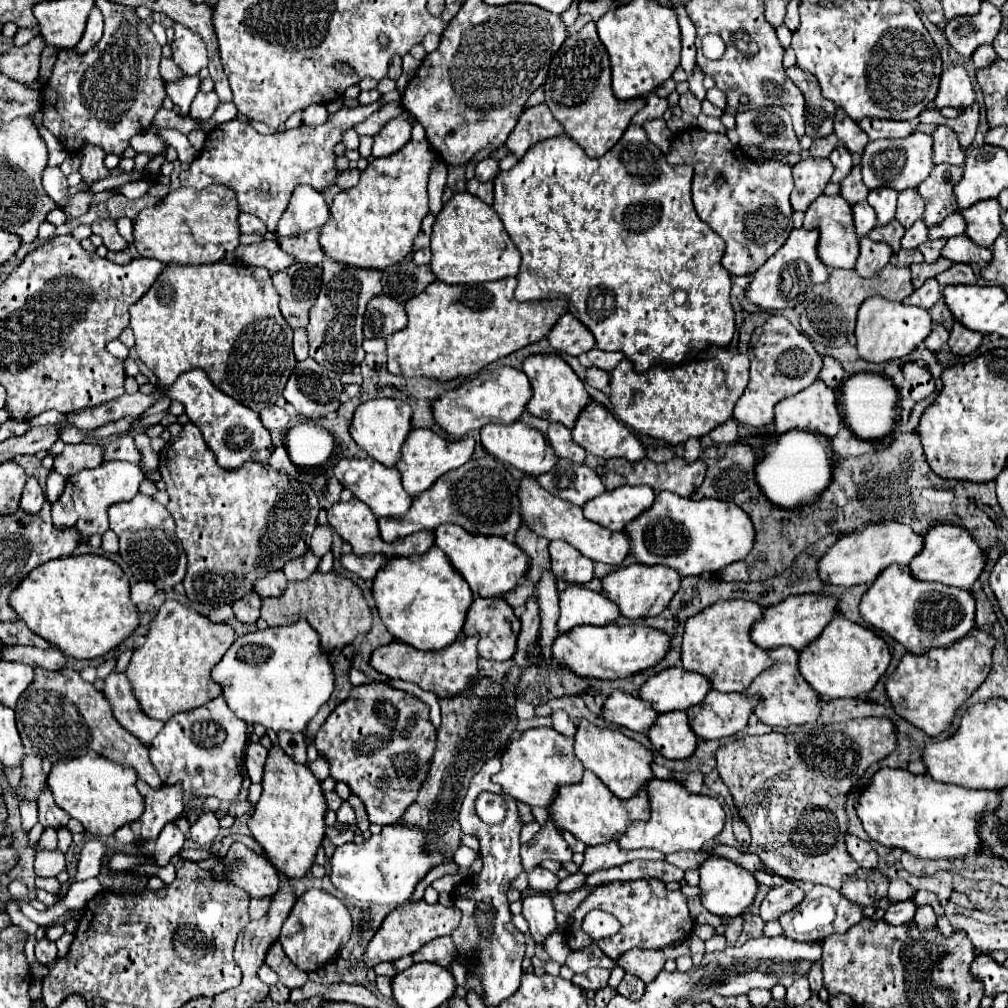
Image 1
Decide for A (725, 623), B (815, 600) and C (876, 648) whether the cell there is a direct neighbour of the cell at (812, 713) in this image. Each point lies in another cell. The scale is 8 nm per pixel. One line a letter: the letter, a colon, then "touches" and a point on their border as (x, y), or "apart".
A: touches (762, 670)
B: touches (784, 645)
C: touches (805, 678)

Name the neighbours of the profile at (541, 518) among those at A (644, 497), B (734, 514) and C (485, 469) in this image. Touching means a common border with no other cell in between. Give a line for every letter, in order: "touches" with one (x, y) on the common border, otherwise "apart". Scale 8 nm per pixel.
A: touches (599, 523)
B: touches (629, 540)
C: touches (519, 500)

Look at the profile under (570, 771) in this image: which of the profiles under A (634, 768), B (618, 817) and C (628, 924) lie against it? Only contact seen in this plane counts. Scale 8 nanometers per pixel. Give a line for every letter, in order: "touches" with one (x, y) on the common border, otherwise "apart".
A: touches (575, 754)
B: touches (566, 784)
C: apart

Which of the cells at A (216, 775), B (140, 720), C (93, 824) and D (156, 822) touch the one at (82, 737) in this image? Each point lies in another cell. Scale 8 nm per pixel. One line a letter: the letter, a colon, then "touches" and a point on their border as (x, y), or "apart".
A: touches (154, 766)
B: touches (119, 722)
C: touches (101, 756)
D: touches (148, 784)

